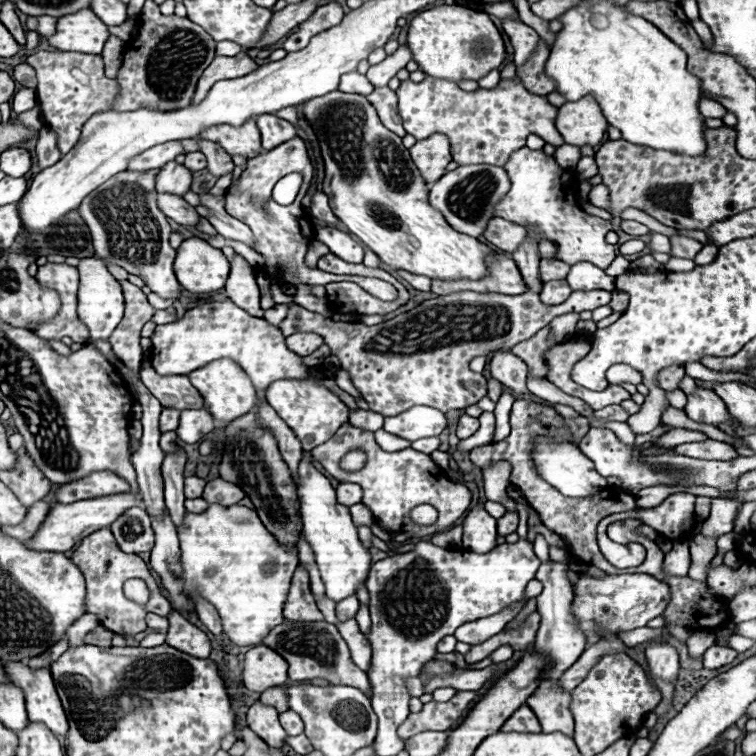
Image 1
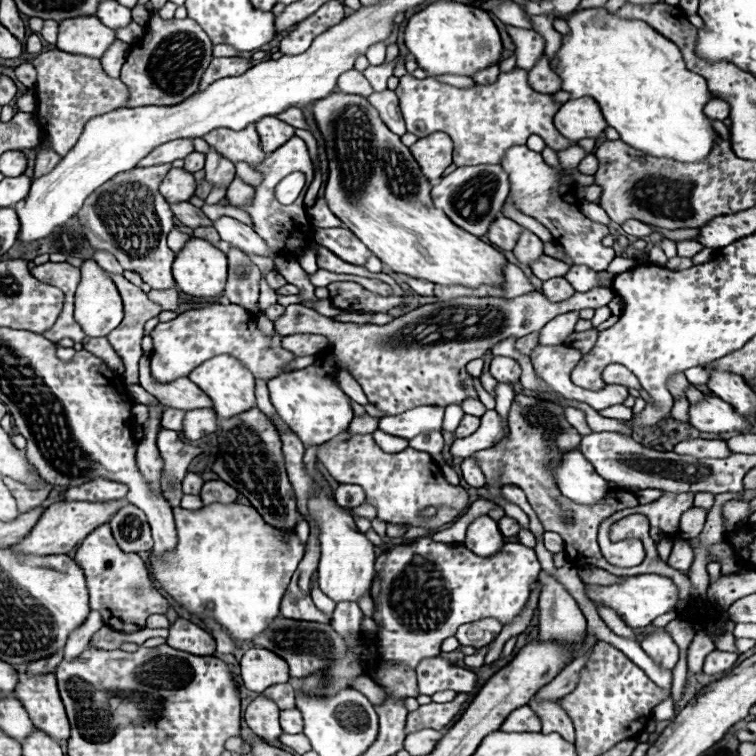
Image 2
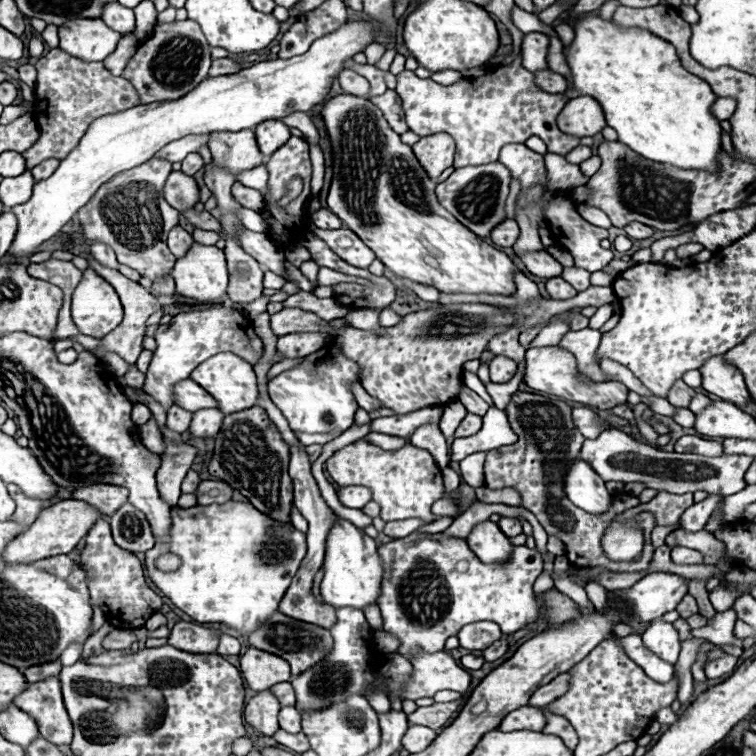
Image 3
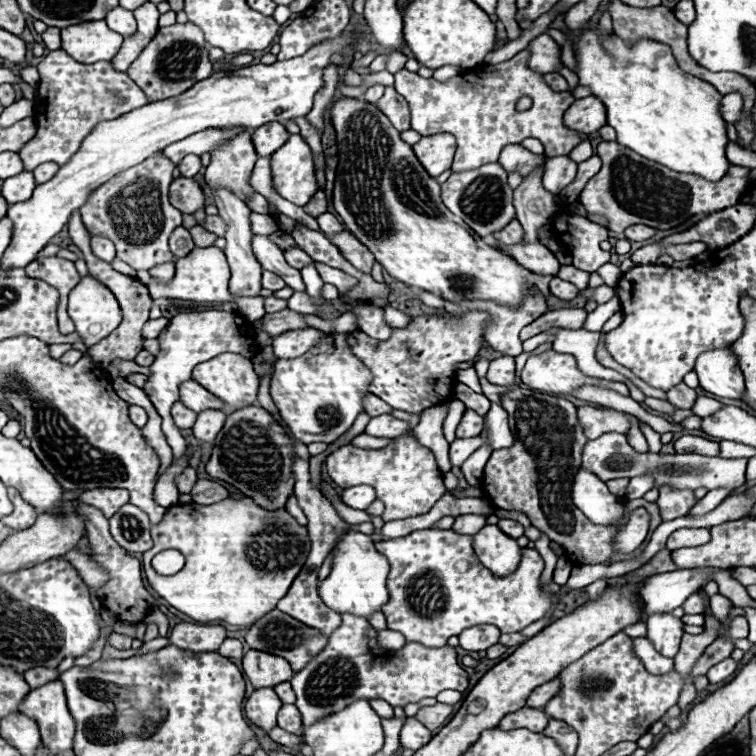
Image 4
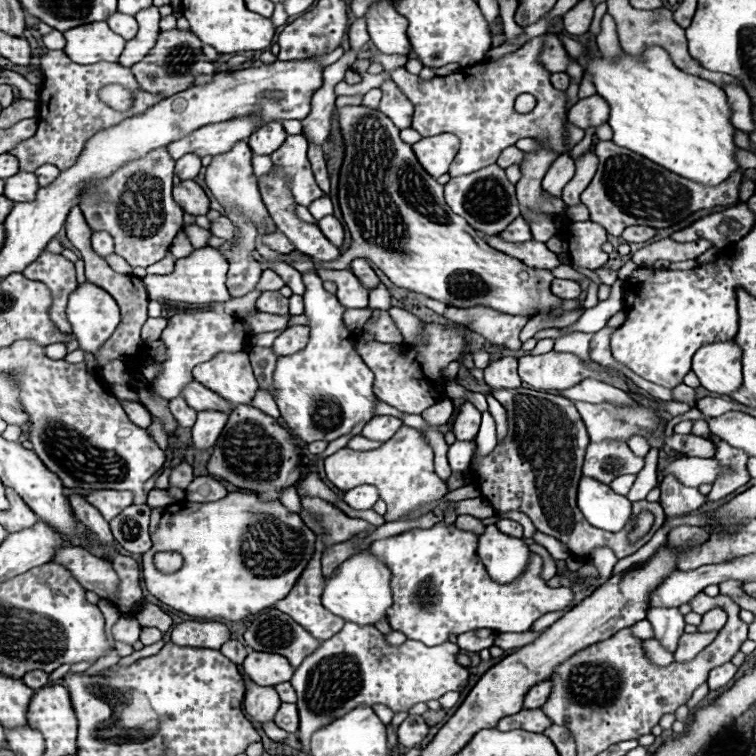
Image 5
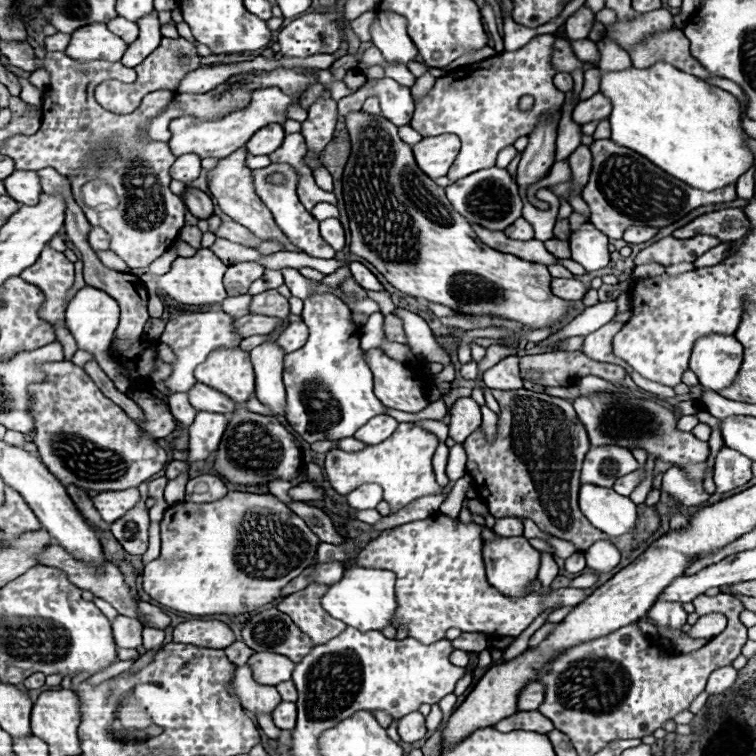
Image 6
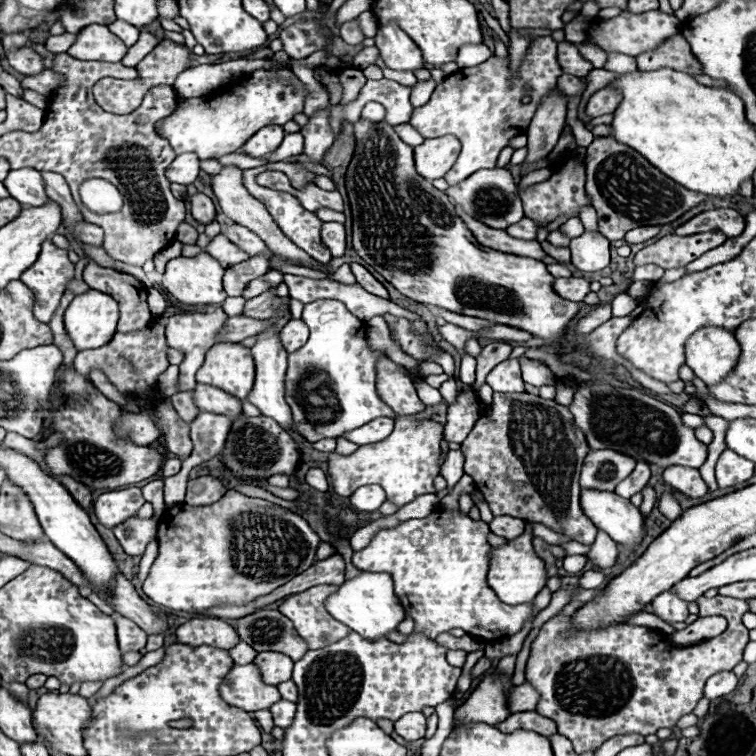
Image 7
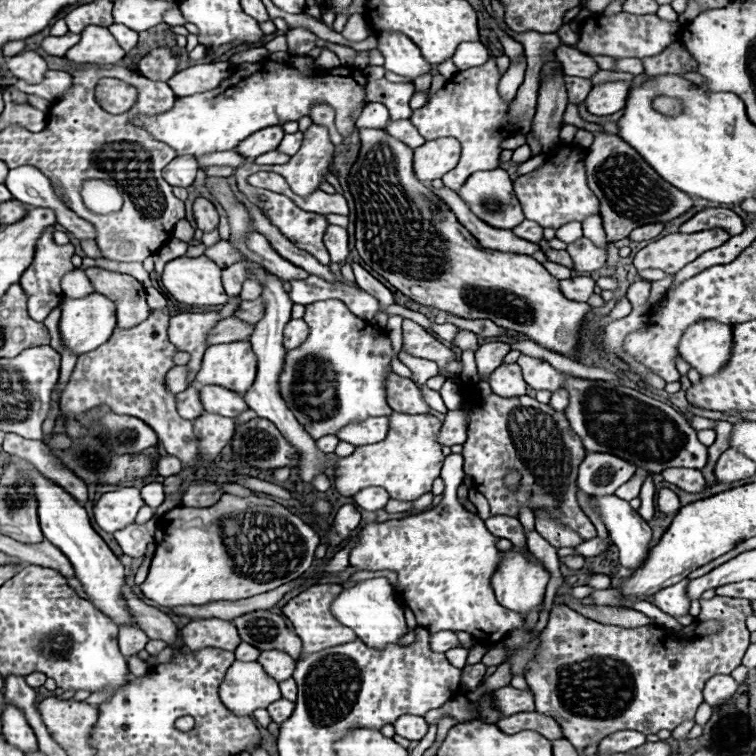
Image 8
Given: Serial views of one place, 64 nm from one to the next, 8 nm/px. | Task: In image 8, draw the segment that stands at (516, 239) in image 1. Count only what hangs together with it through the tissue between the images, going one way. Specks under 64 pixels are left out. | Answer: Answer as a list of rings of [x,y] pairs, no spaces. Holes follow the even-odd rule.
[[[524,220],[524,222],[520,222],[516,228],[512,228],[512,232],[514,232],[518,238],[524,238],[524,240],[534,242],[534,244],[538,244],[538,242],[542,240],[542,230],[544,230],[544,228],[540,228],[540,224],[536,224],[536,222],[532,222],[532,220]]]

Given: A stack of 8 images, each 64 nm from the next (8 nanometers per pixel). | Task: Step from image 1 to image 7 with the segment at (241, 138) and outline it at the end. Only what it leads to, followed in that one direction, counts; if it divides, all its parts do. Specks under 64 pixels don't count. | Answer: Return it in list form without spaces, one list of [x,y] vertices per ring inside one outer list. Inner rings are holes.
[[[230,164],[230,166],[224,166],[218,174],[212,176],[212,190],[214,190],[214,194],[216,194],[216,198],[218,198],[220,206],[222,206],[222,212],[224,212],[228,218],[232,218],[236,224],[242,224],[242,226],[250,228],[252,232],[256,232],[256,234],[266,242],[266,246],[268,246],[274,254],[282,254],[282,256],[288,256],[288,258],[294,258],[294,260],[302,260],[302,262],[312,262],[312,258],[310,258],[304,250],[296,248],[296,244],[292,244],[292,242],[280,232],[278,224],[272,220],[272,216],[268,214],[268,210],[264,208],[264,204],[260,204],[260,200],[256,200],[256,198],[246,190],[246,186],[244,186],[244,170],[242,170],[242,168],[232,166],[232,164]]]

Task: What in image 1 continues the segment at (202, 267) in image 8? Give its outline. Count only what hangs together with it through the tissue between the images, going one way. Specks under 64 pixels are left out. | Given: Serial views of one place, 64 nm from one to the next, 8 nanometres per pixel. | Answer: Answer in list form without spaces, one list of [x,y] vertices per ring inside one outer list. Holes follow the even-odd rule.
[[[188,238],[178,248],[174,272],[184,290],[212,294],[224,288],[230,264],[222,250],[212,248],[206,240]]]

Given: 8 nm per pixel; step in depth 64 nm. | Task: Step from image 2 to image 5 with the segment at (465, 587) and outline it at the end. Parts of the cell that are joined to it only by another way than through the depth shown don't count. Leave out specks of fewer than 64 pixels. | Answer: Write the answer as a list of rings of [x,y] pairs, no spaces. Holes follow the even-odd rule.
[[[438,522],[436,526],[422,530],[414,528],[404,534],[376,540],[370,544],[370,552],[378,556],[392,570],[392,598],[394,604],[388,608],[388,622],[392,630],[404,632],[410,640],[420,640],[426,646],[440,646],[448,642],[450,634],[462,634],[476,628],[492,628],[496,632],[526,632],[540,616],[548,612],[556,612],[566,608],[572,602],[570,588],[548,588],[540,578],[542,574],[542,558],[538,554],[530,554],[530,562],[526,564],[524,574],[510,584],[494,582],[484,564],[476,554],[478,536],[472,532],[458,530],[456,526],[444,526]]]

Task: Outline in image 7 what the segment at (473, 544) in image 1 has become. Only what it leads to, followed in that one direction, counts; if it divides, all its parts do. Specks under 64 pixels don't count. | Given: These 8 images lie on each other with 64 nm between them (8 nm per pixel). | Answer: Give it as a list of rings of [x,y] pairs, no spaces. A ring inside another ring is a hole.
[[[526,521],[525,532],[514,540],[508,540],[502,546],[490,548],[490,570],[488,570],[488,584],[498,594],[498,598],[506,604],[524,604],[532,602],[536,594],[546,584],[546,572],[544,572],[544,560],[538,558],[534,546],[532,546],[532,523]]]

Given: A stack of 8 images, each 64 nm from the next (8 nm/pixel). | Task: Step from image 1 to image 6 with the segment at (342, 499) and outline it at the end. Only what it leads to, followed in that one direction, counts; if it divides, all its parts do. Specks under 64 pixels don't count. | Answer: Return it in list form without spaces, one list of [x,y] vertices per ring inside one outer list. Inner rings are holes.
[[[364,484],[346,494],[346,498],[354,510],[370,510],[376,508],[376,504],[382,500],[382,488],[376,484]]]

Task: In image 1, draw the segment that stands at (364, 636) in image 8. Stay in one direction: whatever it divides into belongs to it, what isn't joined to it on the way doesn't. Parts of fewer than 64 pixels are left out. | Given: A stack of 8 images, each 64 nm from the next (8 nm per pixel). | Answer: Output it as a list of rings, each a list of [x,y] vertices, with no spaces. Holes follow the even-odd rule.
[[[302,460],[298,466],[296,490],[300,502],[300,518],[304,524],[304,538],[314,552],[314,560],[320,568],[326,586],[326,596],[334,600],[334,604],[338,604],[340,600],[356,594],[358,584],[366,582],[370,570],[370,552],[360,544],[348,508],[336,502],[336,494],[330,480],[306,460]]]

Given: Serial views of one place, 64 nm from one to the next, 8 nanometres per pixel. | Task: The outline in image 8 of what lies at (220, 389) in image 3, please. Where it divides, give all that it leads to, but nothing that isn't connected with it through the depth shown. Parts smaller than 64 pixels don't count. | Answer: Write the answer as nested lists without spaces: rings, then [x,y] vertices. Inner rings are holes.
[[[250,342],[236,344],[214,344],[206,350],[202,368],[196,374],[196,382],[206,386],[222,386],[238,394],[246,394],[254,384],[256,376],[256,354]]]

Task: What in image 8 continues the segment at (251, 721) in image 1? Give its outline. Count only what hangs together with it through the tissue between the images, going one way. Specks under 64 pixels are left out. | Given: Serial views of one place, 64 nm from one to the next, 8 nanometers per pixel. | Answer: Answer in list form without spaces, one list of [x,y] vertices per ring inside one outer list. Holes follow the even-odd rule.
[[[236,660],[220,684],[220,698],[228,710],[250,716],[254,710],[280,700],[280,690],[276,680],[264,676],[260,664]]]

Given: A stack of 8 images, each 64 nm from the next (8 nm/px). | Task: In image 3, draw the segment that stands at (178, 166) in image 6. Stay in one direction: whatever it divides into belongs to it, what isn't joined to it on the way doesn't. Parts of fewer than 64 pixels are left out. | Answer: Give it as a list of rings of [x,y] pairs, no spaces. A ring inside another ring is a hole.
[[[194,152],[194,154],[190,154],[188,158],[184,158],[184,162],[182,162],[182,172],[192,176],[192,174],[196,174],[196,172],[198,172],[202,166],[204,166],[204,160],[202,160],[202,156]]]

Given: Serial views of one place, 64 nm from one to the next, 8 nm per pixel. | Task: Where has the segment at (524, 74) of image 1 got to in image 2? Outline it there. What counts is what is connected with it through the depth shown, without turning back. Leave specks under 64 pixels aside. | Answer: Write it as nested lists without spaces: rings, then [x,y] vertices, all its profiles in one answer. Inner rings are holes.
[[[542,56],[534,68],[530,68],[528,72],[528,84],[532,90],[542,92],[542,94],[554,94],[560,90],[562,82],[558,80],[558,76],[550,70],[550,62],[548,56]]]

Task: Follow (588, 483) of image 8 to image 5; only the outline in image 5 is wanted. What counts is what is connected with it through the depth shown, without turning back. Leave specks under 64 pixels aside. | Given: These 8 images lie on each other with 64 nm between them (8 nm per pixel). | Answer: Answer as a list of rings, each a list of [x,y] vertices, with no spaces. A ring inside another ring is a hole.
[[[622,440],[590,442],[584,458],[584,476],[592,476],[602,484],[610,484],[624,474],[638,474],[644,468],[644,458],[638,458]]]

